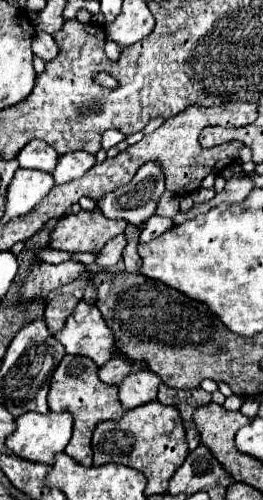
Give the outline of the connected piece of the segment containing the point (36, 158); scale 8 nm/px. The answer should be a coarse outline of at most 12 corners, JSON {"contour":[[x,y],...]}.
{"contour":[[30,141],[16,159],[20,167],[52,171],[58,153]]}

